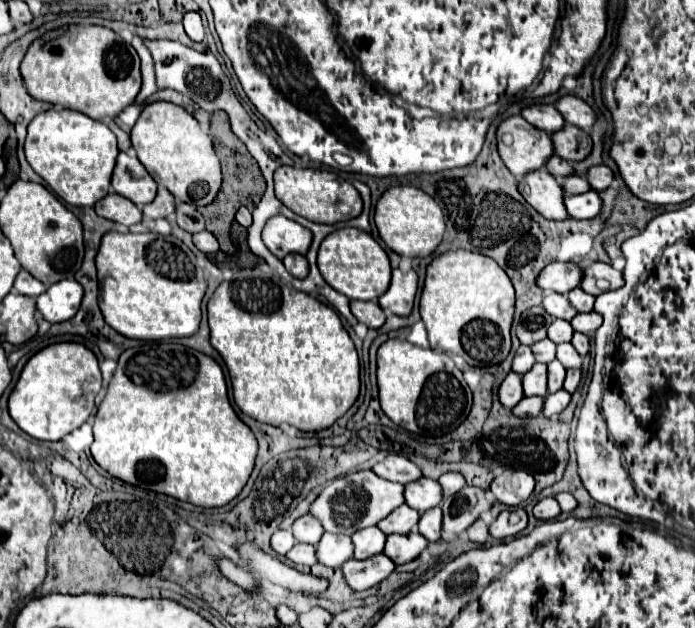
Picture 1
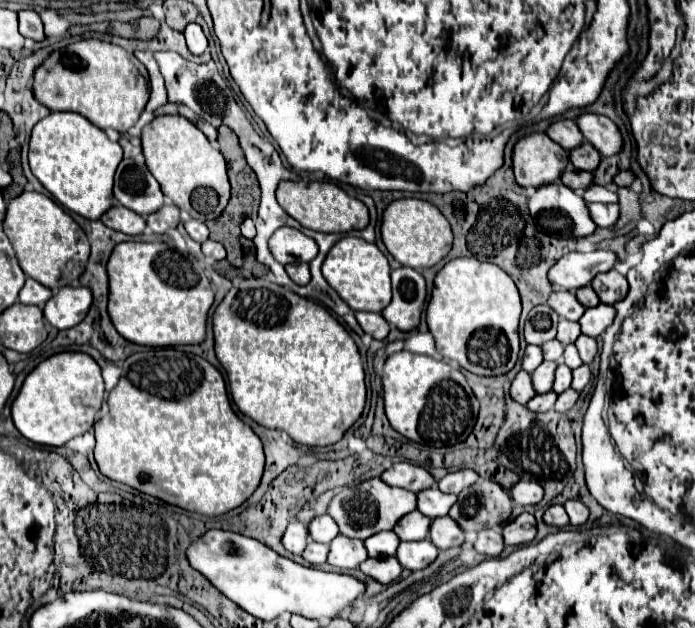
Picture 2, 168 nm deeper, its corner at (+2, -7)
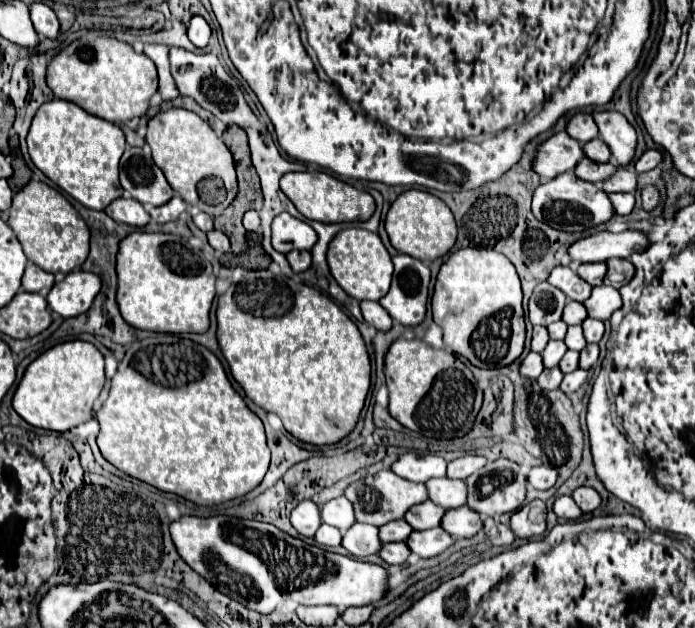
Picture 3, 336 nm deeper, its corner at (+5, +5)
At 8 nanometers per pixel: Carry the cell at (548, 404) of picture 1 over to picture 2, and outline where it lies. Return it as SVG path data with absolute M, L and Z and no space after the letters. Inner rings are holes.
M573 388L561 392L559 398L557 398L557 402L555 402L555 410L559 410L559 412L567 412L569 408L573 408L573 404L577 402L577 398L579 398L579 392L573 390Z

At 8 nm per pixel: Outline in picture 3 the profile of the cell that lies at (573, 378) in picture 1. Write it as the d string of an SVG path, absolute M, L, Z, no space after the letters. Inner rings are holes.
M588 344L588 346L580 352L580 362L578 362L578 366L580 366L582 370L588 370L596 360L598 360L598 344Z

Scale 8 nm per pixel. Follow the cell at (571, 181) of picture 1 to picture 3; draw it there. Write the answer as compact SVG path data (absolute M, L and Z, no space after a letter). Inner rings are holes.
M616 170L608 180L600 182L604 192L634 192L636 190L636 172L634 170Z

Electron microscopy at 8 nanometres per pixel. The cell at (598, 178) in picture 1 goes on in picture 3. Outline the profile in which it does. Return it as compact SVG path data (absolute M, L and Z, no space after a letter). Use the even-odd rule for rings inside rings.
M646 150L638 158L638 162L634 164L634 168L636 168L636 172L648 172L648 170L656 168L660 160L662 160L662 152L658 152L658 150Z

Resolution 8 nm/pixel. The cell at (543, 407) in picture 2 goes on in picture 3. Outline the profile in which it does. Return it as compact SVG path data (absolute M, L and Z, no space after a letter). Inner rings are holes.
M560 368L544 370L544 372L540 374L540 378L538 378L538 386L540 386L542 390L556 390L556 388L560 386L562 378L564 378L564 374L560 372Z

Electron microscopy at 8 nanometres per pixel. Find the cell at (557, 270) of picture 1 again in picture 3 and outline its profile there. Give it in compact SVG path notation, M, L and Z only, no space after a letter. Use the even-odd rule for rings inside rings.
M624 230L618 234L598 232L572 244L572 248L568 248L568 256L578 264L606 262L610 258L630 258L630 254L640 252L646 246L646 236L636 230Z

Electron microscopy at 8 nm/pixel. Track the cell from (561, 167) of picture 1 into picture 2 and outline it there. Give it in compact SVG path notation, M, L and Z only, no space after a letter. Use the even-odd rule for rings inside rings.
M571 168L571 170L563 172L561 182L567 184L575 192L583 192L585 188L589 188L593 184L593 172L583 172L583 170Z

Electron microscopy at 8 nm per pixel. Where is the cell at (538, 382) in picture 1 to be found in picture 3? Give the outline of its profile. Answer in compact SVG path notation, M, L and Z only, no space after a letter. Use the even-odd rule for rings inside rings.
M550 340L548 346L546 346L544 352L542 352L544 366L546 366L546 368L556 368L566 350L568 350L568 348L566 348L566 344L564 344L562 340Z

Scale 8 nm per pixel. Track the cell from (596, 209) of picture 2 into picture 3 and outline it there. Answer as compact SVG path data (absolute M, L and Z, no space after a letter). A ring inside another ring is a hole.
M610 194L610 200L614 206L614 214L618 216L626 216L634 208L634 194Z

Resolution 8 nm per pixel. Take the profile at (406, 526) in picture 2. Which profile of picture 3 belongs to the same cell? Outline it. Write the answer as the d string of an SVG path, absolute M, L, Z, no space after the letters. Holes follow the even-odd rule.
M426 500L424 504L416 504L412 506L406 514L404 520L408 520L408 524L414 530L428 530L428 528L436 528L444 516L444 508L440 508L438 504Z

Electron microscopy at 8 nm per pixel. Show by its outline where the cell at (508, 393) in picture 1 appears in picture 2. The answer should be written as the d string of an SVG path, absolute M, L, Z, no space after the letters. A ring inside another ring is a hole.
M521 370L521 372L515 376L515 380L513 380L513 384L511 384L511 396L513 396L515 400L519 400L519 404L527 404L527 402L535 396L535 388L533 388L531 374L529 374L529 372Z

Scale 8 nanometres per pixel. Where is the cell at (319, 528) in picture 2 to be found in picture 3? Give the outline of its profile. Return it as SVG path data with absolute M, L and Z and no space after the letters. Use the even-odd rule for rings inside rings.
M340 496L320 508L320 518L324 524L336 526L340 532L346 532L354 524L354 510L352 504L344 500L344 496Z

